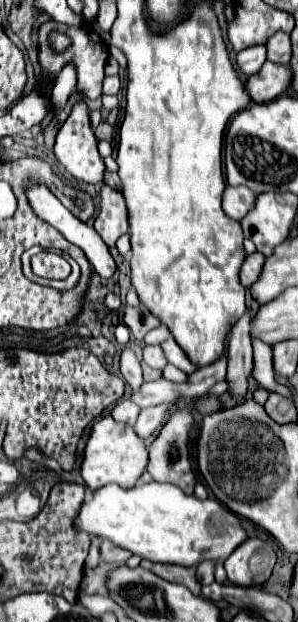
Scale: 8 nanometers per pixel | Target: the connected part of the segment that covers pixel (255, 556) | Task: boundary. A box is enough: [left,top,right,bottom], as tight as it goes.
[224,538,276,586]

